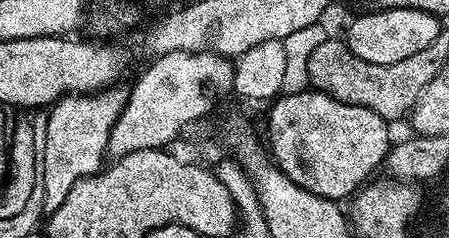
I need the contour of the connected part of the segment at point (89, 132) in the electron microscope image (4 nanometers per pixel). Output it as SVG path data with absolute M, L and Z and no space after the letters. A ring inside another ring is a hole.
M101 89L96 93L70 93L61 96L56 103L52 104L48 112L49 121L43 131L43 152L41 156L41 173L39 181L45 195L46 212L52 213L63 205L64 199L78 181L88 175L94 175L102 170L104 159L107 159L109 149L109 138L115 121L121 116L121 110L125 108L126 92L113 91L117 89Z

